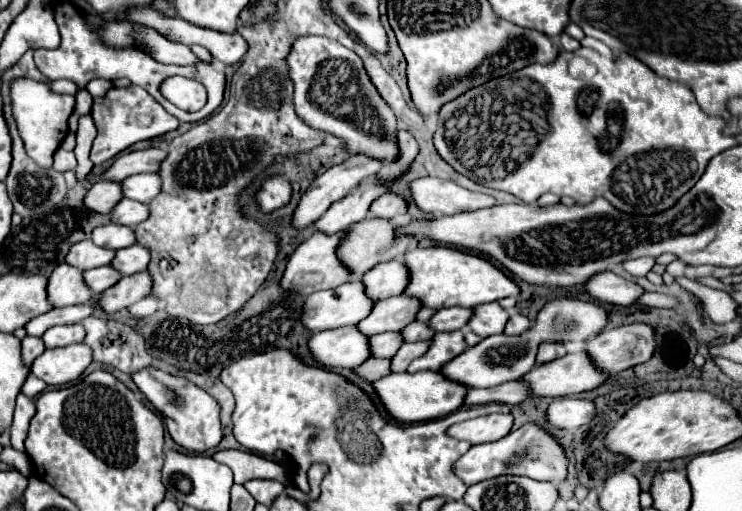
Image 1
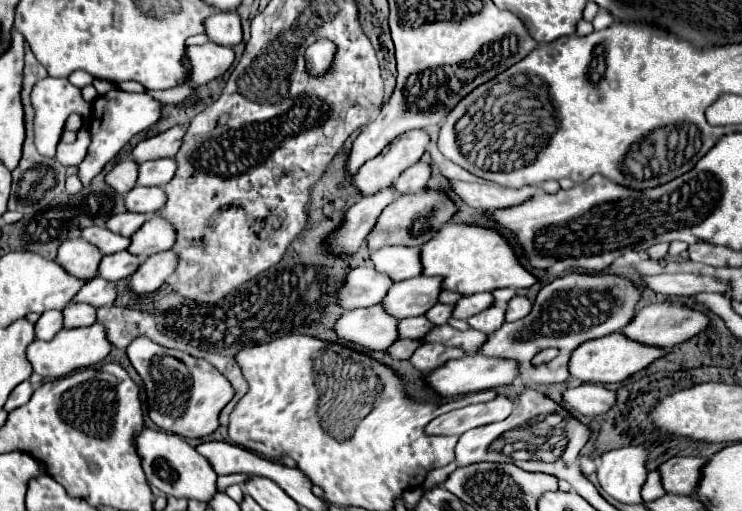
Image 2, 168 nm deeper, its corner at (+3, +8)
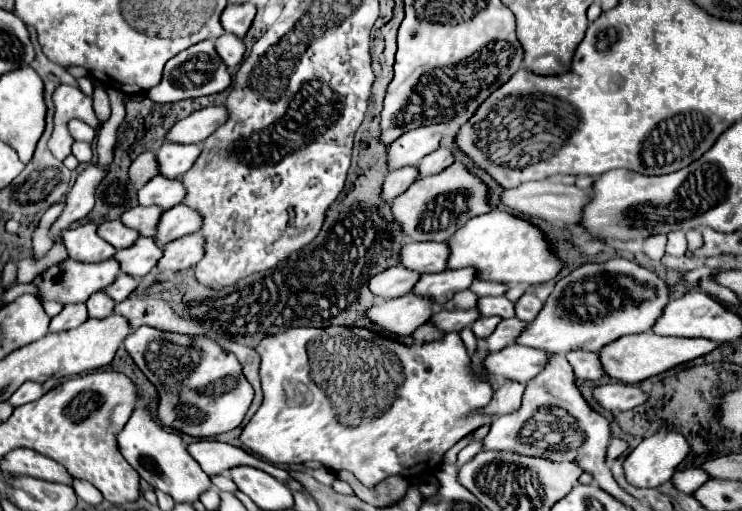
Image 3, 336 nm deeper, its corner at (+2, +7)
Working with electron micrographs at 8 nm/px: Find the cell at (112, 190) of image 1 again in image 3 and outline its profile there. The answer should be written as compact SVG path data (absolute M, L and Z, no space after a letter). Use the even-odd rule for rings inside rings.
M143 152L135 158L135 162L131 164L129 176L131 180L137 184L137 188L141 188L143 184L147 184L153 176L157 176L157 154L155 152Z

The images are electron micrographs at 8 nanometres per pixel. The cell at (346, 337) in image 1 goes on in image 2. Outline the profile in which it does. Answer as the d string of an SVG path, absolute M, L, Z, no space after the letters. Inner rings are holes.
M382 305L346 311L336 321L336 335L348 343L362 345L368 351L386 351L398 339L398 321Z

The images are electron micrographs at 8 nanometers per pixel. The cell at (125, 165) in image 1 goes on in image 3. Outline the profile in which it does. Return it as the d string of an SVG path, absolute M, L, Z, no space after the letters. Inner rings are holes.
M225 104L207 106L203 110L193 112L189 118L179 120L169 130L167 140L181 144L199 144L207 140L221 124L225 124L225 118L229 118L229 110L225 108Z

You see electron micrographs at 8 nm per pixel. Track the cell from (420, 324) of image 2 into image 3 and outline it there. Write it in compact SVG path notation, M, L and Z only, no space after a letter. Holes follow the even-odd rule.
M467 308L467 310L439 310L433 314L429 322L433 322L437 328L443 332L461 332L463 328L471 326L481 314L477 308Z

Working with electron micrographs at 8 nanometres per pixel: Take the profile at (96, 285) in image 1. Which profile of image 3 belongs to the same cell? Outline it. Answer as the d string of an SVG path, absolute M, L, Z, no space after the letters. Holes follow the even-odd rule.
M141 236L131 248L119 250L115 254L117 262L121 264L121 272L135 278L143 278L151 268L155 268L161 256L163 256L163 248L159 248L153 238L145 238L145 236Z

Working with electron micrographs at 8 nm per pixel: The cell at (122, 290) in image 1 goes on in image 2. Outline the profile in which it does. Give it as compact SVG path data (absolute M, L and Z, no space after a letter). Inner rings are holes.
M162 251L156 255L150 255L140 263L140 269L128 277L128 291L132 293L152 293L160 289L160 285L172 275L176 269L176 255L172 251Z

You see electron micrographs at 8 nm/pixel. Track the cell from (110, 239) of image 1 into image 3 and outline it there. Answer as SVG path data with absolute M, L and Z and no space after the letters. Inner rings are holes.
M135 206L129 212L121 216L121 222L133 230L137 230L141 236L155 236L159 218L165 210L157 206Z

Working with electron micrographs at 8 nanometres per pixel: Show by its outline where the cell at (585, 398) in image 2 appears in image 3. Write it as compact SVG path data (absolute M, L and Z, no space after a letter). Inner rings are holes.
M613 382L613 384L607 384L607 386L599 386L599 388L593 390L593 396L609 412L633 410L633 408L645 404L647 398L649 398L649 394L643 392L637 384L631 386L631 384L623 384L623 382Z

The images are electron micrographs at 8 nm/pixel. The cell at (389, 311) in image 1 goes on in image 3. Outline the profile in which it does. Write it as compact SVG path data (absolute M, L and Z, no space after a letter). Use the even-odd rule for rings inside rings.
M459 268L459 270L437 272L437 274L423 274L421 280L415 284L413 292L419 296L433 298L439 306L443 306L457 292L467 290L475 278L477 278L475 268Z

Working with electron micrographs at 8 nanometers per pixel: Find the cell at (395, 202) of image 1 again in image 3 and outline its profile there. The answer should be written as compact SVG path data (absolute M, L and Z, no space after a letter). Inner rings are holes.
M441 146L439 150L435 150L433 154L425 156L425 158L419 162L419 172L421 172L421 176L431 176L431 174L437 174L437 172L441 172L443 168L451 166L453 162L455 162L453 150Z

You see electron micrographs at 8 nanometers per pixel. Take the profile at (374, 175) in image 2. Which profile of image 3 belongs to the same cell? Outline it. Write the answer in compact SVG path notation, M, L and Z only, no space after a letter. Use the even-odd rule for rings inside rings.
M429 124L399 136L389 146L389 170L419 164L421 158L435 152L447 132L447 124Z

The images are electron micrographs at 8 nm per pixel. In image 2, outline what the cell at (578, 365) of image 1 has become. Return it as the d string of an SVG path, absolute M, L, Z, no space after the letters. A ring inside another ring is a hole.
M612 333L612 335L592 339L588 343L582 343L580 347L576 347L576 351L572 351L570 361L568 361L568 373L572 379L578 379L580 383L602 383L602 385L622 383L636 371L648 367L652 361L656 361L664 353L666 353L664 349L642 345L642 343L626 339L620 333Z

